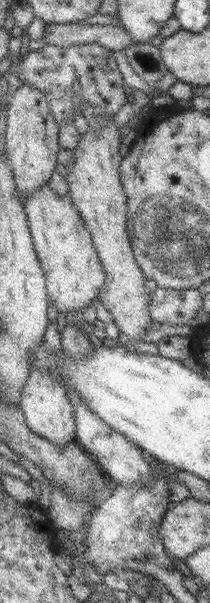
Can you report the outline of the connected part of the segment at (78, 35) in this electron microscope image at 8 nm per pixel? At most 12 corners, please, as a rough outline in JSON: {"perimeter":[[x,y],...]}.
{"perimeter":[[48,23],[46,45],[99,44],[124,50],[133,42],[115,25]]}

